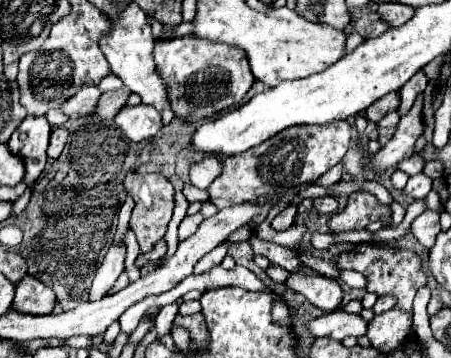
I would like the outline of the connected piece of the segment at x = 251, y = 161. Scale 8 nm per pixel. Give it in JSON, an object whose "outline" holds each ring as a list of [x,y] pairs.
{"outline":[[[332,121],[326,125],[298,125],[298,129],[284,129],[282,133],[278,133],[278,137],[266,141],[266,145],[258,145],[258,149],[248,149],[238,157],[218,157],[224,163],[224,173],[218,179],[214,179],[212,185],[208,187],[210,201],[218,209],[224,209],[246,201],[254,201],[276,189],[288,189],[288,187],[298,187],[302,183],[310,183],[342,161],[344,153],[350,147],[350,139],[352,139],[352,127],[346,121]]]}

